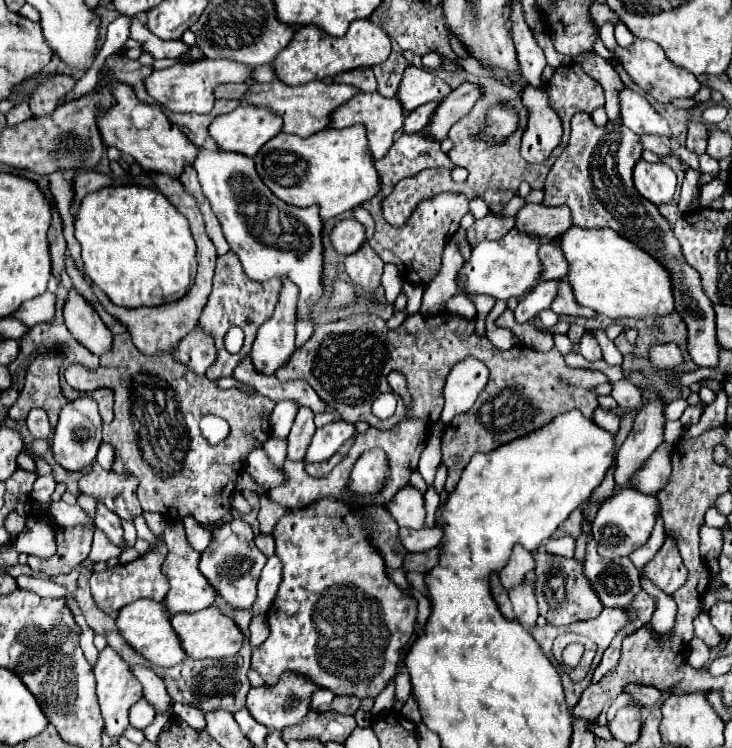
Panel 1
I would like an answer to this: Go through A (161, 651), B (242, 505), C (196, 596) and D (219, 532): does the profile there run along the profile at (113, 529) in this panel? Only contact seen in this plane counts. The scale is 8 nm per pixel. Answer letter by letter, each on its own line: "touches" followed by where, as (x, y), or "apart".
A: apart
B: apart
C: apart
D: apart

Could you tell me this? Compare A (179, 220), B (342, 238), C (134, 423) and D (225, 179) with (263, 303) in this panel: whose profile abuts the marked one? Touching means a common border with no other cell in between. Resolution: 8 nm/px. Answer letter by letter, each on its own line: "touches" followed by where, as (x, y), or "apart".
A: apart
B: apart
C: touches (208, 378)
D: touches (247, 274)

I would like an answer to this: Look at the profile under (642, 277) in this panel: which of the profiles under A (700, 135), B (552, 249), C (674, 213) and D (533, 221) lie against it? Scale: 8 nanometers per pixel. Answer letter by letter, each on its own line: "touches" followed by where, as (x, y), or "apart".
A: apart
B: touches (563, 257)
C: apart
D: touches (562, 232)

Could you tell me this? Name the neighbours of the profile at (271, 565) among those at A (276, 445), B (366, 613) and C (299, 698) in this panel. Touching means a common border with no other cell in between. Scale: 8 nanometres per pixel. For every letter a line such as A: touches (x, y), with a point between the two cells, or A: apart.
A: apart
B: touches (279, 583)
C: apart

